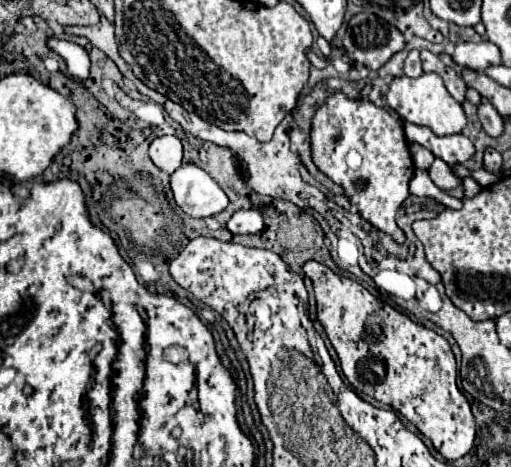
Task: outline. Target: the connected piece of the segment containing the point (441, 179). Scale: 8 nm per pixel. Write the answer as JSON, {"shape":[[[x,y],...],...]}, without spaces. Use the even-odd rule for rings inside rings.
{"shape":[[[435,159],[435,163],[431,165],[429,169],[429,175],[433,179],[433,183],[443,189],[443,191],[449,191],[453,187],[459,187],[461,185],[461,177],[451,169],[451,165],[447,165],[443,159]]]}

